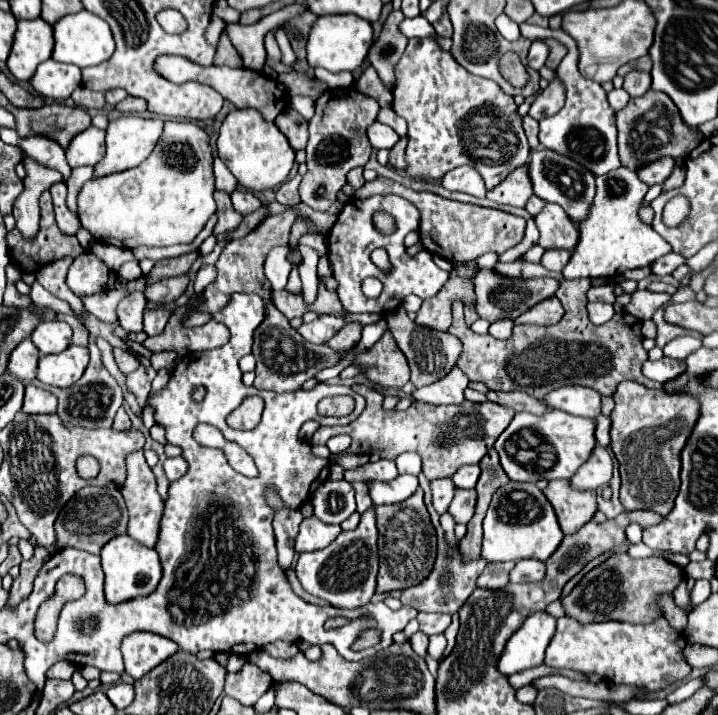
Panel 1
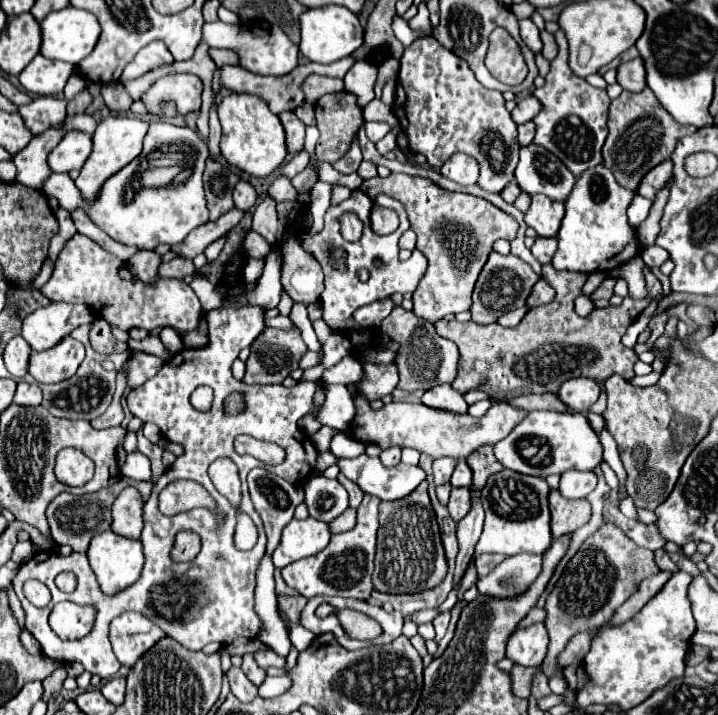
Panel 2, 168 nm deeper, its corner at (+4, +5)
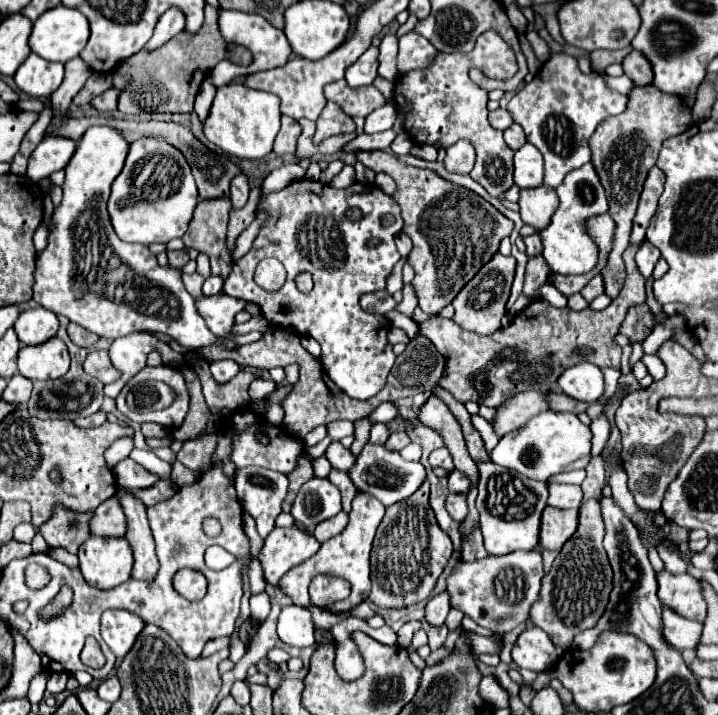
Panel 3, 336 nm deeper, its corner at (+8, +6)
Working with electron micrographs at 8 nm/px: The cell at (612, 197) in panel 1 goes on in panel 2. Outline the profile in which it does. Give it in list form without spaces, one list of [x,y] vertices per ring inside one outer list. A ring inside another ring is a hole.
[[[597,165],[587,169],[575,183],[575,189],[565,201],[565,217],[559,229],[559,249],[553,257],[557,271],[613,271],[633,259],[641,251],[637,229],[627,219],[627,205],[635,197],[635,191],[627,191],[615,183],[615,177],[607,167]]]

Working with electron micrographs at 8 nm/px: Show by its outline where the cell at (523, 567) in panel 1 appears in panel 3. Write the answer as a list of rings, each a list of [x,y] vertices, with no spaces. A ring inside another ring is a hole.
[[[539,550],[511,552],[507,556],[485,556],[483,560],[463,562],[459,560],[451,574],[447,576],[447,592],[451,608],[461,610],[475,624],[491,628],[505,636],[515,626],[529,618],[531,606],[539,600],[541,580],[543,580],[543,560]]]

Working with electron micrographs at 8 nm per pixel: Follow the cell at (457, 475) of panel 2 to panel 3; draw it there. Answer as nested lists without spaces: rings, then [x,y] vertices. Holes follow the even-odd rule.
[[[453,470],[449,474],[449,490],[451,492],[455,492],[455,494],[467,494],[469,488],[471,488],[471,480],[463,472]]]

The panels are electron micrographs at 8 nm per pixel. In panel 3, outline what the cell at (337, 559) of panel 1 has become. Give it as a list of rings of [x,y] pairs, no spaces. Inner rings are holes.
[[[359,492],[355,498],[353,498],[353,508],[349,512],[349,524],[345,526],[345,530],[337,536],[333,536],[331,540],[323,542],[319,552],[295,566],[293,570],[289,570],[283,578],[281,578],[281,590],[293,600],[295,606],[311,606],[311,600],[309,600],[309,594],[307,594],[307,588],[313,580],[313,576],[317,574],[335,574],[335,576],[341,576],[345,580],[351,582],[351,596],[345,600],[345,602],[335,602],[333,606],[327,608],[327,612],[331,614],[347,614],[351,612],[353,608],[357,608],[363,600],[367,600],[369,592],[371,592],[371,580],[369,580],[369,552],[371,552],[371,544],[373,544],[373,536],[375,536],[375,530],[379,526],[379,522],[383,520],[383,514],[385,514],[385,506],[373,498],[371,494],[365,494],[365,492]]]

